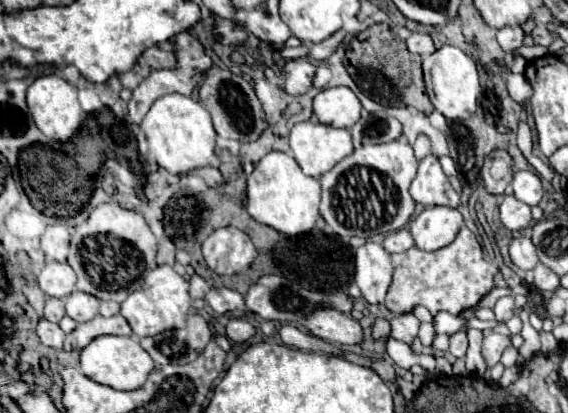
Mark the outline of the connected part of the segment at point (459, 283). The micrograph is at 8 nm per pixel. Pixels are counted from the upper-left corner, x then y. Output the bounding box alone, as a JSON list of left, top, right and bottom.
[385,227,497,315]

